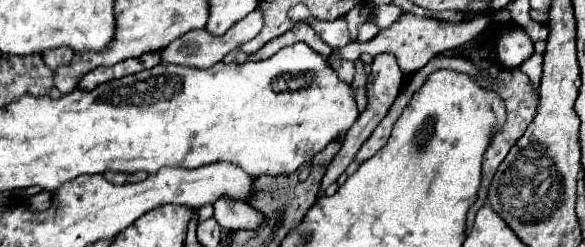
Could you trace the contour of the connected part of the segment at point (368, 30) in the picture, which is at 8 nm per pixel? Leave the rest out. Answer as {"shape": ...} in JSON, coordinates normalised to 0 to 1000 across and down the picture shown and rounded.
{"shape":[[[622,93],[612,126],[612,166],[632,166],[650,134],[650,117],[639,93]]]}

